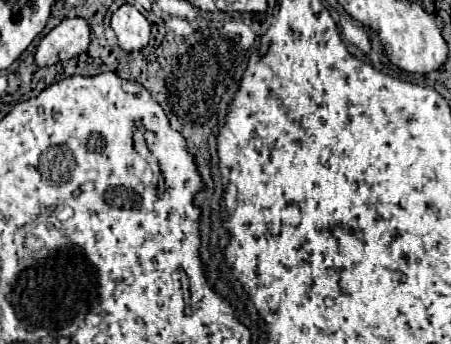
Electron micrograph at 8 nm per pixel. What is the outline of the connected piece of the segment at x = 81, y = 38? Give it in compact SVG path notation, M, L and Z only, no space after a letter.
M67 17L55 29L51 29L37 45L35 63L55 65L69 61L87 51L91 41L91 29L81 17Z

